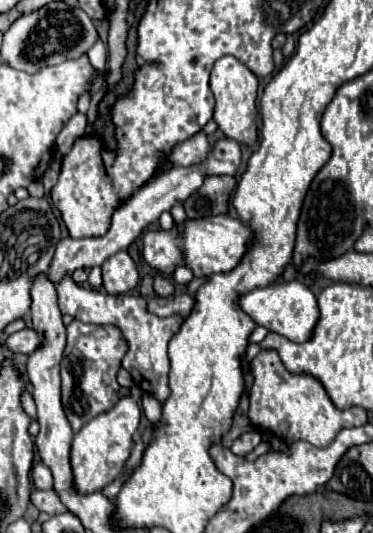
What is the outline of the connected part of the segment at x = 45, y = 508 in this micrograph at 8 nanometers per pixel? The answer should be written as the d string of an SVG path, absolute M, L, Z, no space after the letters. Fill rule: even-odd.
M33 488L31 490L31 504L39 510L39 512L47 512L47 514L63 514L63 512L69 512L55 490L37 490Z

